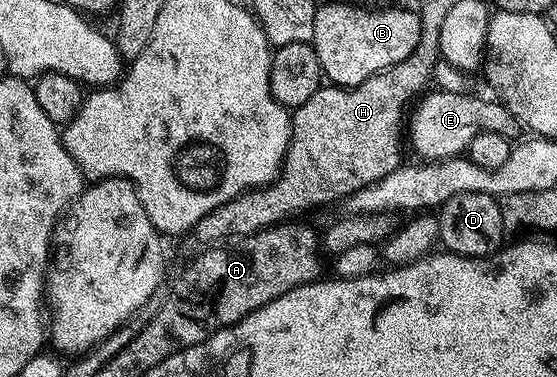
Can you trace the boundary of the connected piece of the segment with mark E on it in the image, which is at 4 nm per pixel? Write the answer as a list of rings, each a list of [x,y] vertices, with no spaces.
[[[453,91],[430,92],[416,106],[416,113],[411,117],[411,139],[416,151],[424,160],[438,160],[462,154],[470,142],[481,132],[501,134],[515,139],[520,136],[521,126],[505,105],[499,101],[485,101],[479,97],[455,93]]]

